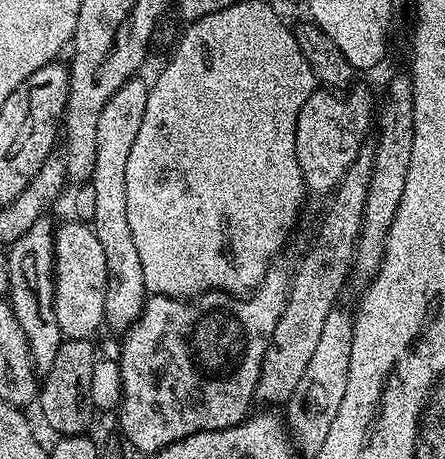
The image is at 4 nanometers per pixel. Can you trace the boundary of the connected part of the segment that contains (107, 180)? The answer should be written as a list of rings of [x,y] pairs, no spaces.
[[[129,81],[105,101],[105,109],[97,117],[97,157],[93,161],[93,173],[89,184],[94,194],[94,212],[89,226],[94,229],[101,250],[105,253],[107,288],[105,289],[105,313],[103,322],[116,333],[128,331],[146,305],[149,292],[145,275],[141,273],[141,259],[137,257],[137,245],[133,242],[133,229],[129,229],[129,213],[125,209],[125,165],[129,165],[129,152],[137,141],[137,129],[141,129],[141,117],[145,117],[145,101],[148,84]]]

